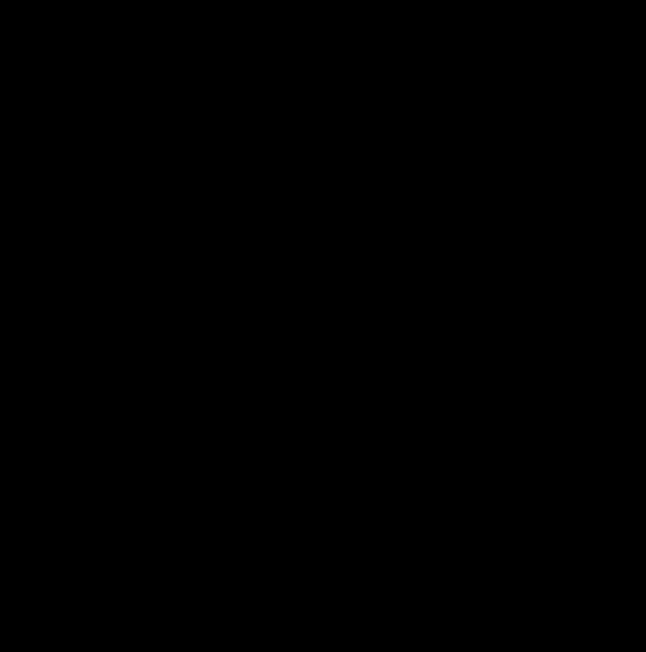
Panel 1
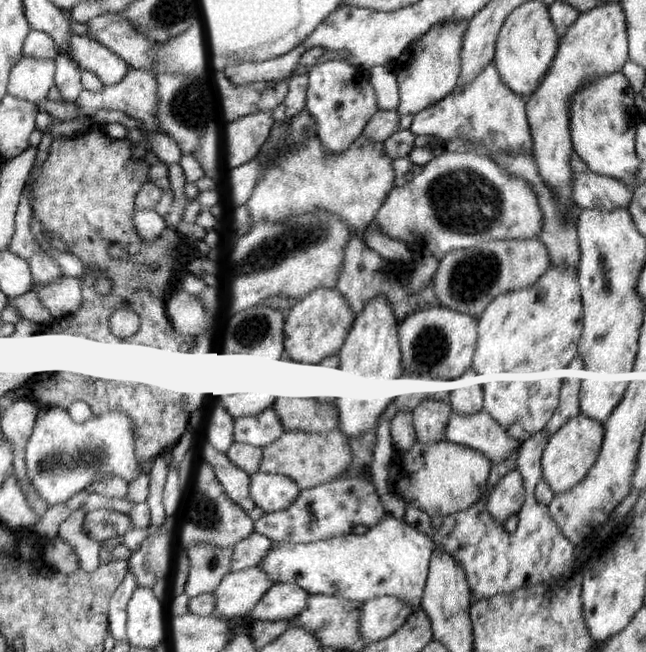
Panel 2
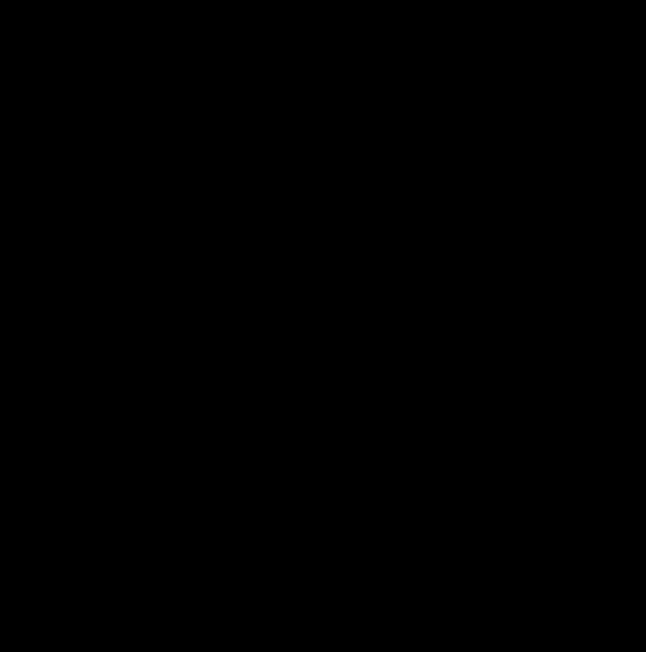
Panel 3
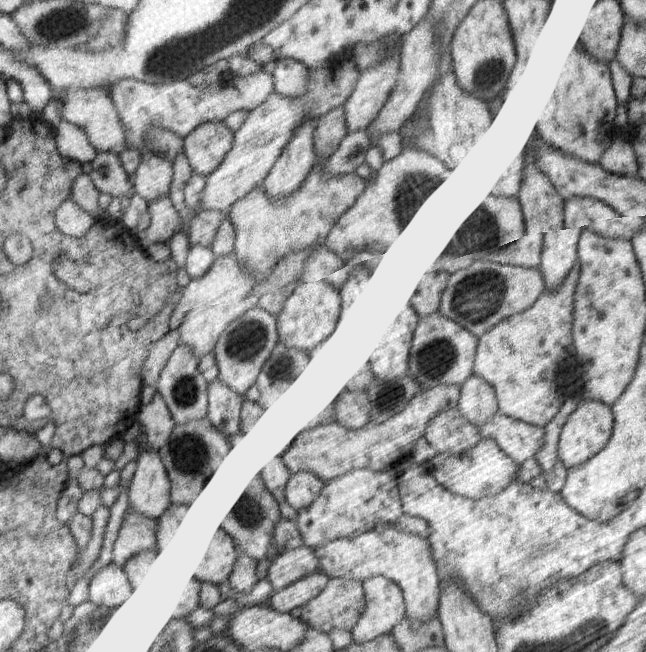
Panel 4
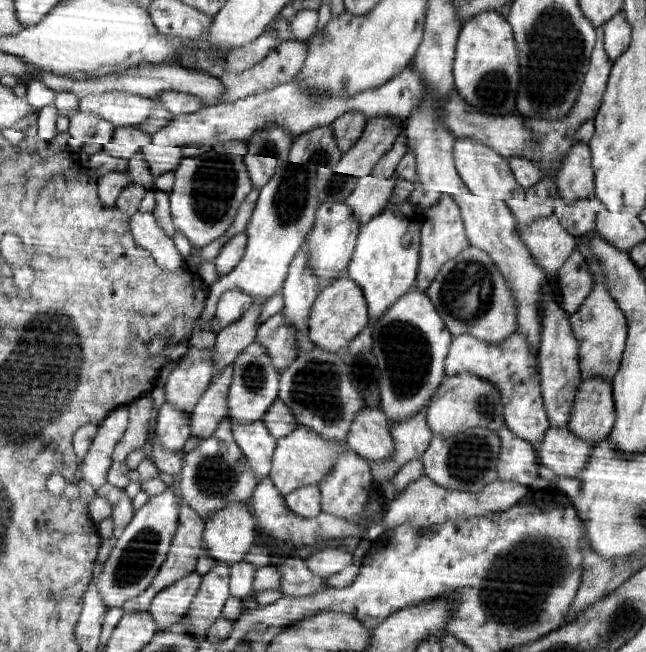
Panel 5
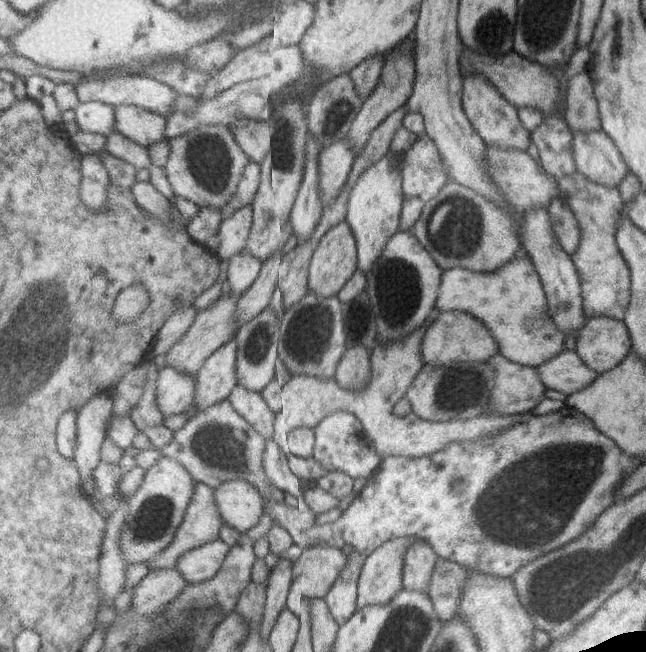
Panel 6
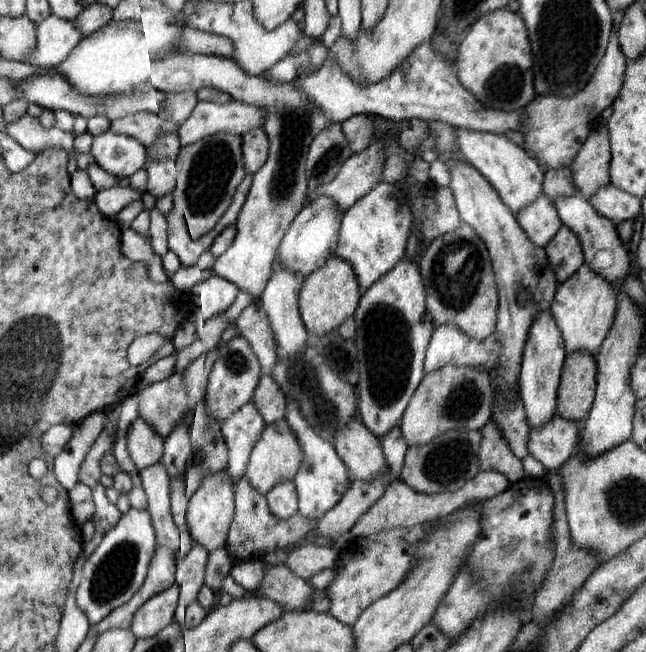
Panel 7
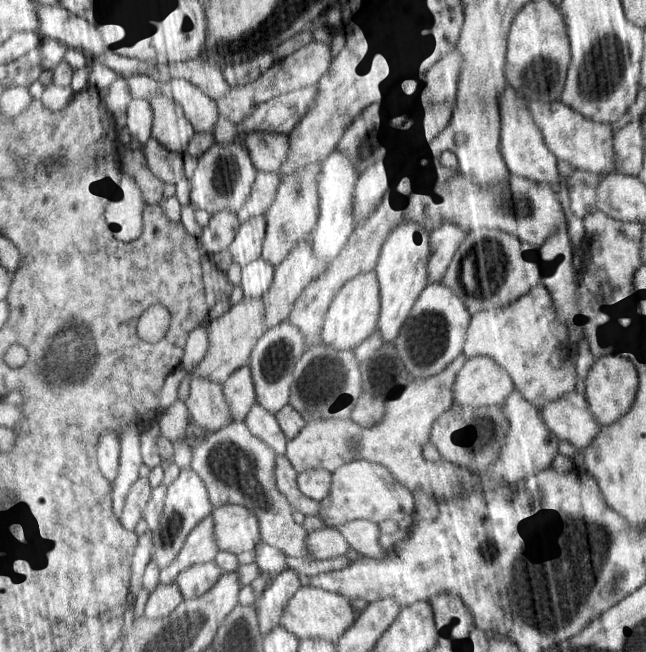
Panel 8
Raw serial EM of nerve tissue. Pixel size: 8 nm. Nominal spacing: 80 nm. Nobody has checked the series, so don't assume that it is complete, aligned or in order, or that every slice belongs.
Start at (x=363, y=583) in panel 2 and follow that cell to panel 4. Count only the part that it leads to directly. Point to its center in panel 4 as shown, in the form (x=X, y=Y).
(x=402, y=557)

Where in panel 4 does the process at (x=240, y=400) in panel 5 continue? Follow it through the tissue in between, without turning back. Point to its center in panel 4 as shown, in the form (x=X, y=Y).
(x=243, y=348)

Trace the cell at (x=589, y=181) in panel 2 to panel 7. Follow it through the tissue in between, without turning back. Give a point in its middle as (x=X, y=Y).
(x=616, y=206)

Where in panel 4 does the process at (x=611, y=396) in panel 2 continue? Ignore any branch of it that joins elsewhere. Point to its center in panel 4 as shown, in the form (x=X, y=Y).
(x=612, y=312)

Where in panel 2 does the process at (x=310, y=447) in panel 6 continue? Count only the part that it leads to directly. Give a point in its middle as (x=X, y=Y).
(x=274, y=492)

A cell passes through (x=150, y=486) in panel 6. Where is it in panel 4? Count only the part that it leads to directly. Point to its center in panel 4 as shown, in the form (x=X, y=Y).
(x=149, y=493)

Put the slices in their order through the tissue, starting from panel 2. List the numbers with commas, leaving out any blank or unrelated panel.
2, 4, 8, 6, 5, 7

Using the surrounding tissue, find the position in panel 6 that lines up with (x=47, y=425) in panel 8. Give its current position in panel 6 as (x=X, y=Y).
(x=5, y=424)

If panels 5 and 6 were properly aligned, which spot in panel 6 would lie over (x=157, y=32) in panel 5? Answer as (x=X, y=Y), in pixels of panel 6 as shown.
(x=161, y=16)

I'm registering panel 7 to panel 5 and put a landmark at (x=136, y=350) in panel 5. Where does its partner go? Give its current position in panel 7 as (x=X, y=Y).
(x=117, y=358)

